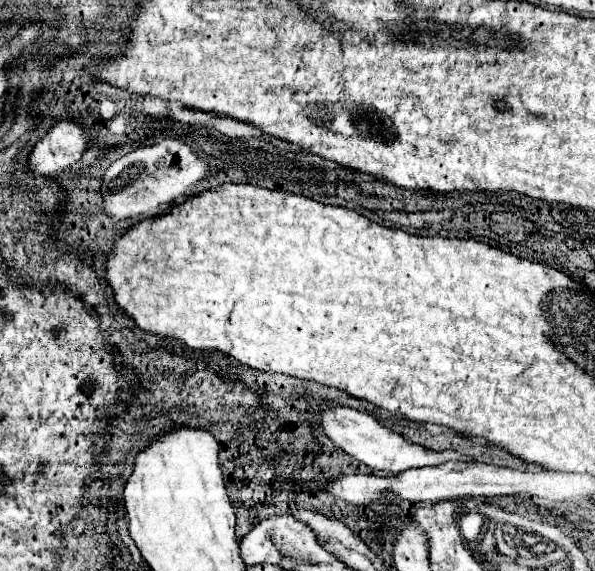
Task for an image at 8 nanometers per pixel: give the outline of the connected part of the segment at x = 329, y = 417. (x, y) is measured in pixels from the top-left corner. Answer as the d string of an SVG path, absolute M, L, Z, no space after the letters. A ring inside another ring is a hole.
M332 401L322 403L322 411L320 411L320 425L324 429L324 433L328 435L328 439L342 451L346 451L350 457L366 463L372 469L380 469L380 471L390 471L390 473L400 473L406 469L414 469L414 467L428 467L428 465L440 465L448 459L452 461L472 461L456 451L428 451L420 445L414 445L410 441L406 441L402 435L392 433L390 429L386 429L384 425L380 425L372 415L368 413L360 413L356 409L344 407L344 405L336 405Z

